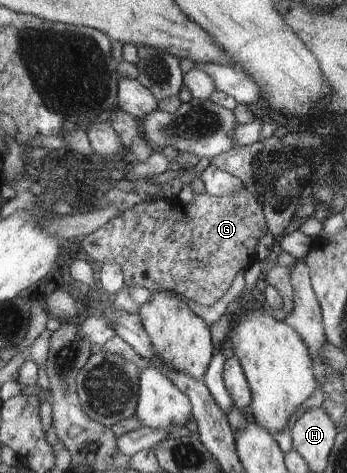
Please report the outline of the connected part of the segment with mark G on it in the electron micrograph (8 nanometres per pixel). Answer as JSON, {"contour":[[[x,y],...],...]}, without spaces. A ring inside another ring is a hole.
{"contour":[[[244,187],[241,188],[239,192],[231,192],[231,194],[227,194],[227,196],[211,196],[211,193],[208,193],[207,191],[194,194],[193,201],[189,203],[182,203],[177,197],[172,196],[169,196],[169,200],[157,197],[149,202],[143,201],[141,203],[137,203],[134,207],[119,214],[119,216],[115,216],[115,218],[113,218],[109,224],[105,224],[103,228],[99,228],[99,230],[92,232],[90,235],[86,235],[82,241],[82,246],[84,247],[86,254],[93,261],[97,260],[97,262],[103,262],[105,264],[107,264],[107,262],[116,262],[119,264],[119,266],[123,268],[123,272],[125,272],[125,276],[127,276],[128,279],[147,278],[147,282],[149,282],[151,289],[168,289],[182,294],[186,300],[194,301],[201,306],[213,306],[215,302],[221,300],[221,298],[227,294],[227,290],[233,286],[233,280],[237,278],[237,274],[239,274],[241,270],[245,270],[245,268],[247,268],[253,260],[257,261],[256,252],[257,244],[259,244],[259,238],[269,233],[266,209],[263,208],[263,204],[258,200],[258,197],[253,196],[253,193],[249,192],[249,189]]]}

